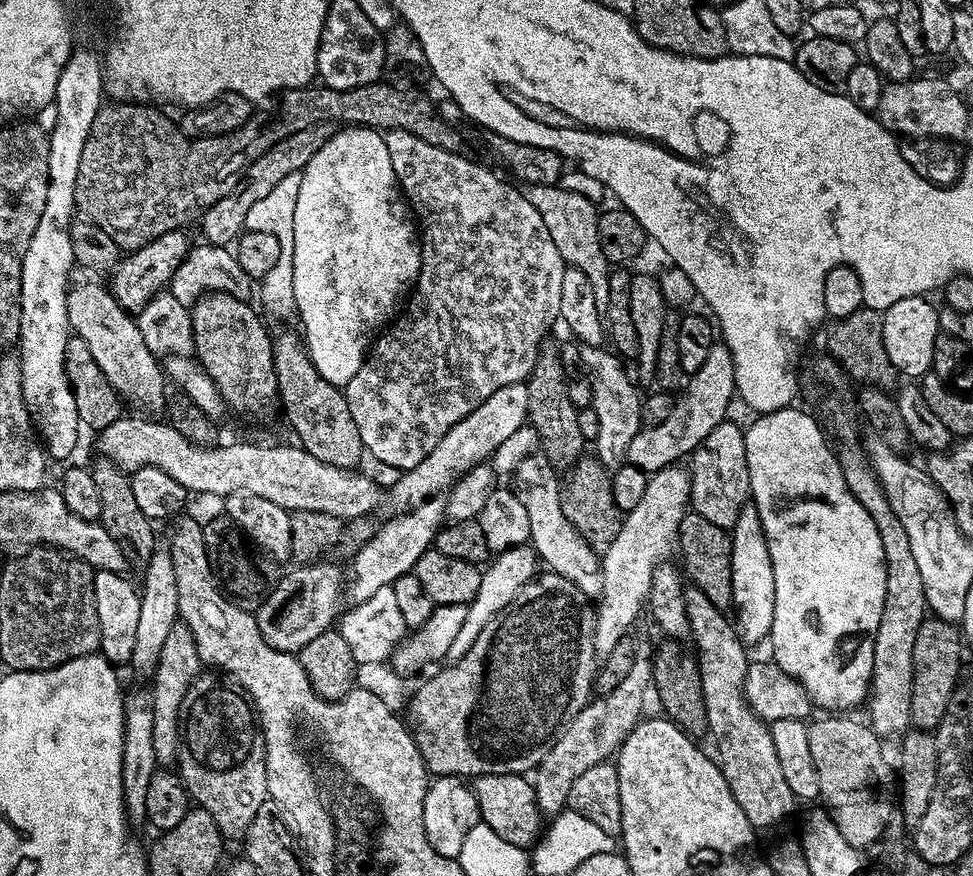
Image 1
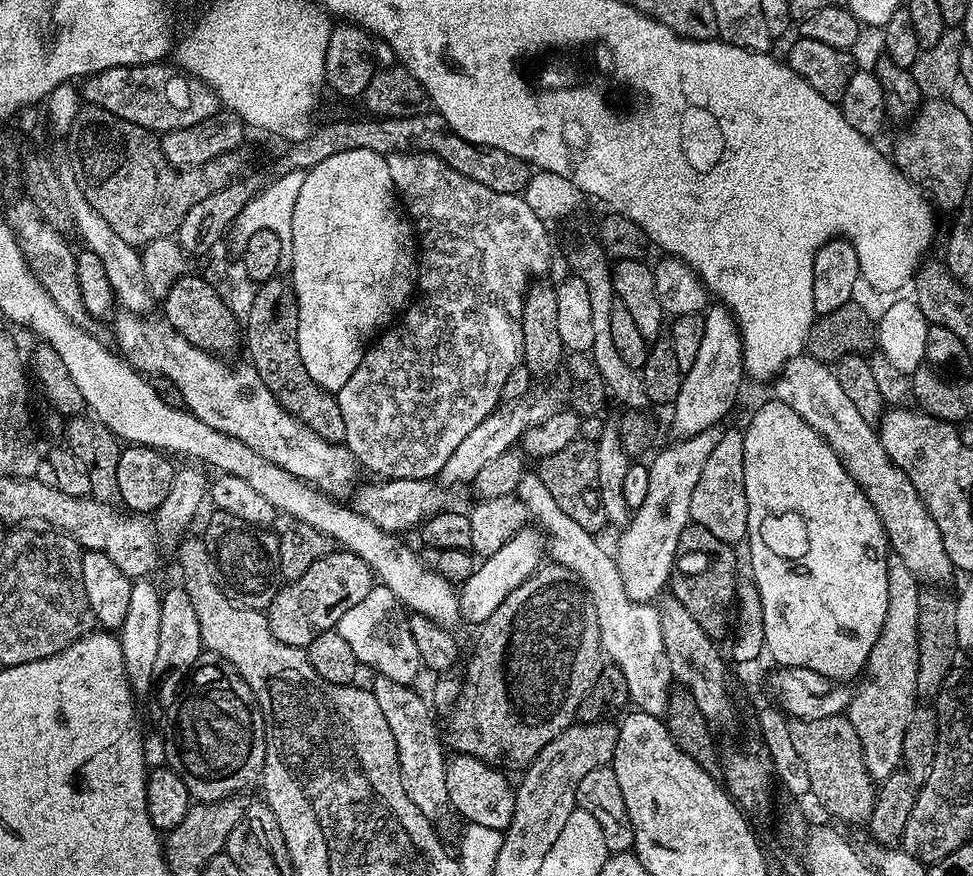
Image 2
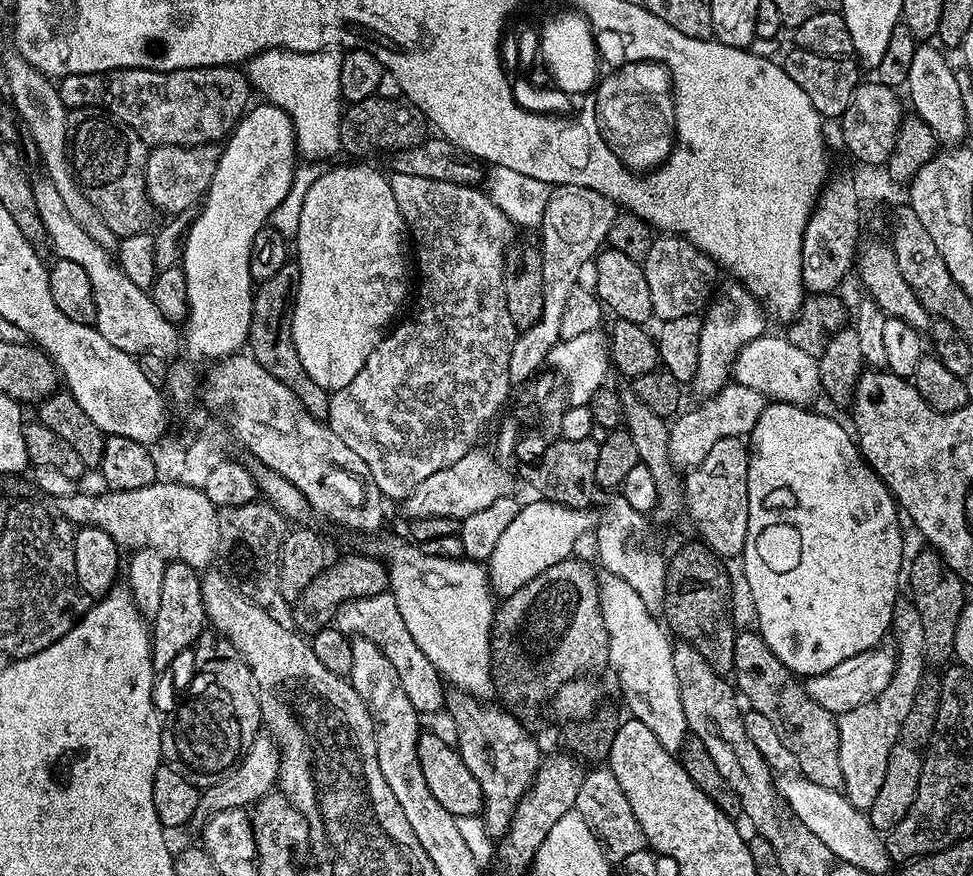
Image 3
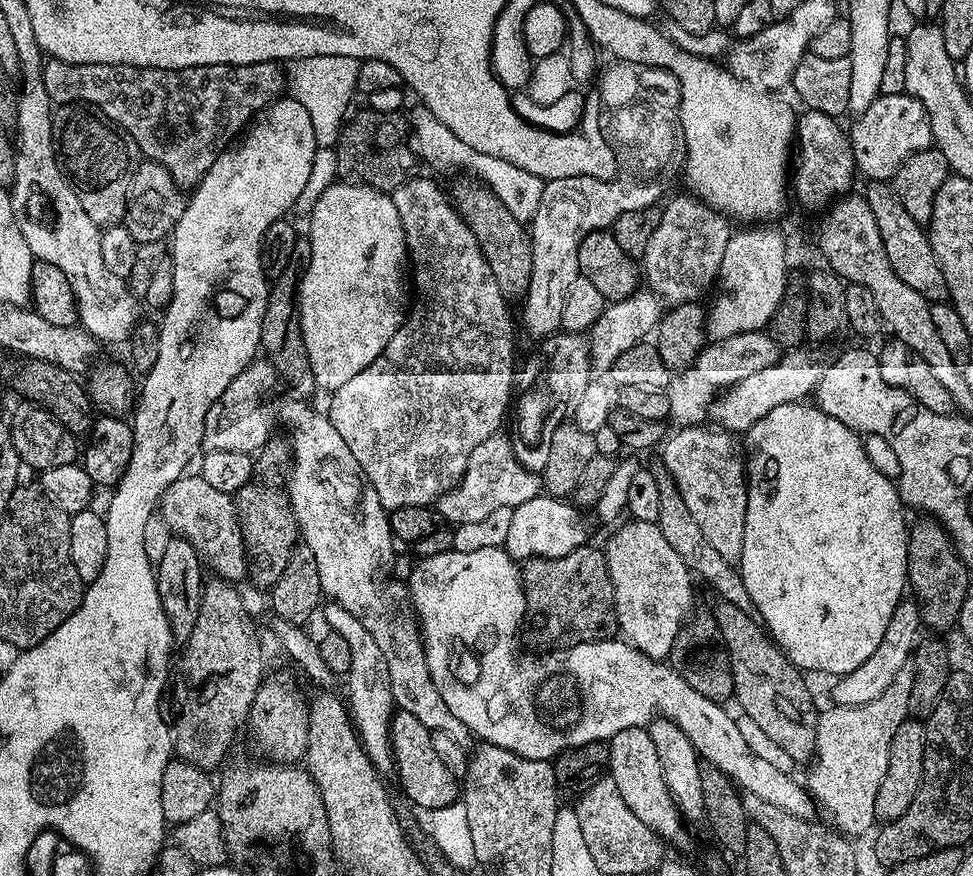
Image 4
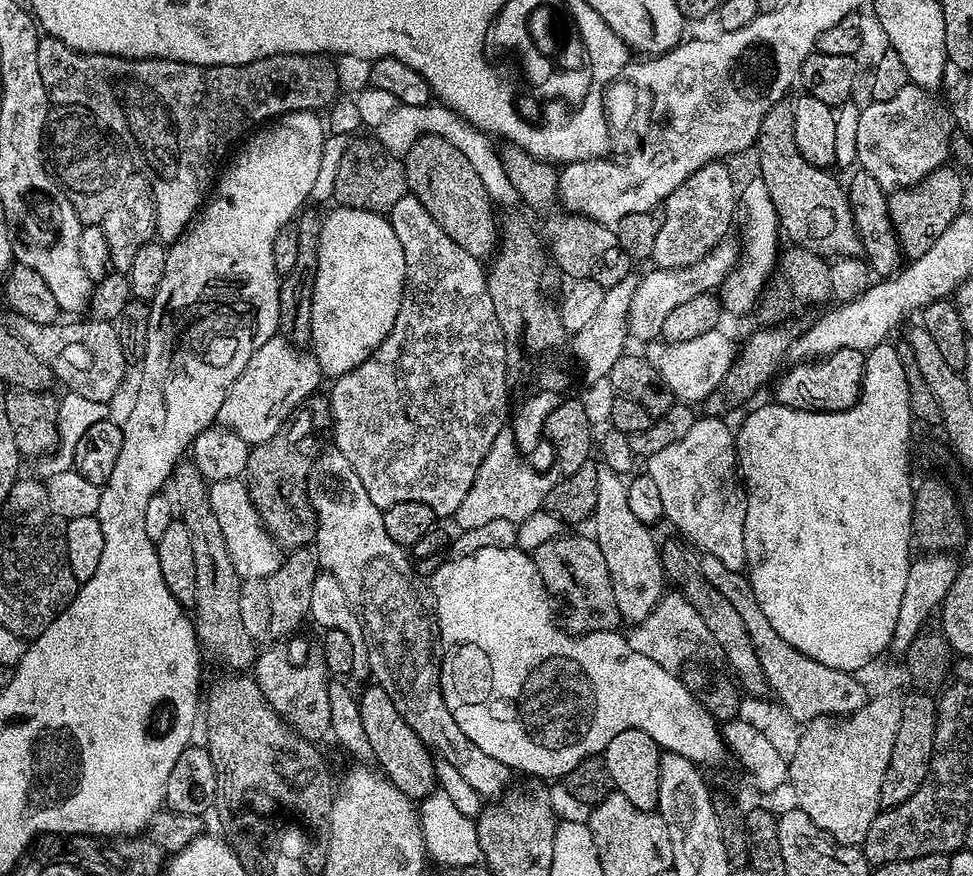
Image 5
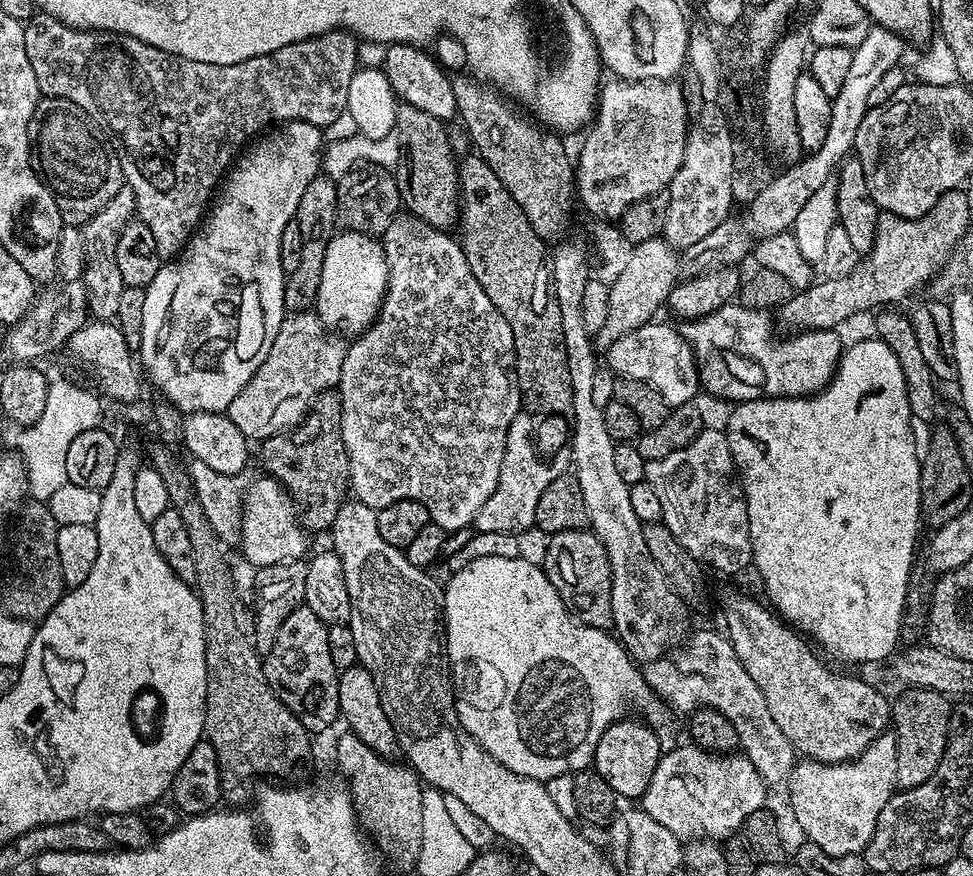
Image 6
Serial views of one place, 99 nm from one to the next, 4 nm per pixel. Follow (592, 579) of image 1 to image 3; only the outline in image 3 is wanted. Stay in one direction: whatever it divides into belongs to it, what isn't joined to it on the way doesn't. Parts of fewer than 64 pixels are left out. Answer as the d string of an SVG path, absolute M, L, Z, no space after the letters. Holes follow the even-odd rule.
M604 574L599 577L599 581L602 622L606 622L606 634L608 635L608 664L616 667L620 688L625 692L624 700L628 703L629 710L632 711L629 712L631 719L642 722L642 726L650 729L654 738L658 738L658 742L662 742L662 746L668 752L679 753L680 749L684 747L684 738L689 735L689 731L686 710L682 710L682 698L678 694L678 677L674 675L673 641L668 641L669 633L665 625L659 619L656 621L648 617L649 609L617 576Z

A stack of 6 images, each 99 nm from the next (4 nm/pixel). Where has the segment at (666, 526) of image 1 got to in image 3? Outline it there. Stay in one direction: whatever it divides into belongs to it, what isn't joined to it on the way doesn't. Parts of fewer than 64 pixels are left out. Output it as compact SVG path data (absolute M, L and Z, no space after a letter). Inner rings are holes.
M729 382L724 385L722 391L700 403L704 404L690 409L689 412L681 411L671 421L668 430L670 458L680 470L695 468L698 462L702 462L702 458L706 458L706 454L710 454L710 450L714 450L714 442L722 442L722 438L751 437L758 418L762 418L766 397L758 390L750 390L750 386Z

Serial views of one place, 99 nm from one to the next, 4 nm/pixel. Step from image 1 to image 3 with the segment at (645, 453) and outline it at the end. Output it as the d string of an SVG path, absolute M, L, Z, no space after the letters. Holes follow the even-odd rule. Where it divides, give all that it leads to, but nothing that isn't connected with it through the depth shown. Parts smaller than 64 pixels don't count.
M728 282L713 295L702 316L702 338L698 342L698 374L694 388L701 392L701 397L709 398L723 390L729 383L732 364L740 348L754 338L765 335L764 320L766 313L759 300L739 282Z

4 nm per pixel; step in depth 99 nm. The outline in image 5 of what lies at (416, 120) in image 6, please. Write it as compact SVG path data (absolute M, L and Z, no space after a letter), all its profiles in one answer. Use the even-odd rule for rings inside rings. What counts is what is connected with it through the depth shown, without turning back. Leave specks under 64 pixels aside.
M423 135L402 156L408 192L426 206L438 226L466 254L488 258L498 247L498 215L493 200L478 171L454 146L453 141L438 136Z

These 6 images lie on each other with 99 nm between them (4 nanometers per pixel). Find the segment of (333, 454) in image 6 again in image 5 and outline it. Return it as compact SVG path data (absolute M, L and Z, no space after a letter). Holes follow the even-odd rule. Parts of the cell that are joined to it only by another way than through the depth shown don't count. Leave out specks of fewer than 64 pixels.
M320 394L313 395L304 401L290 419L274 434L274 438L266 438L266 442L255 445L248 454L248 470L246 483L248 493L262 518L265 530L275 539L281 549L307 549L316 538L316 511L308 497L308 476L312 473L312 463L322 451L324 436L329 435L332 426L332 410L327 399Z

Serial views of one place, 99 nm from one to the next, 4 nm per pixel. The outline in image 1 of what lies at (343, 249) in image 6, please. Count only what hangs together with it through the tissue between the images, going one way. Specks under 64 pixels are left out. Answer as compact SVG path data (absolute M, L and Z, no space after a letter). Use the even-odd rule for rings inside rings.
M344 126L336 130L303 168L301 176L302 186L299 187L298 202L294 209L294 278L291 284L294 286L295 315L300 316L300 324L304 327L302 333L304 346L308 349L308 356L314 362L318 374L322 374L326 382L346 386L350 378L354 378L354 374L358 374L358 370L363 366L364 358L368 355L378 333L401 311L402 302L407 301L415 289L416 280L420 276L422 240L418 235L418 224L414 219L414 213L400 190L400 184L396 181L394 165L390 163L390 150L386 150L383 135L377 129Z

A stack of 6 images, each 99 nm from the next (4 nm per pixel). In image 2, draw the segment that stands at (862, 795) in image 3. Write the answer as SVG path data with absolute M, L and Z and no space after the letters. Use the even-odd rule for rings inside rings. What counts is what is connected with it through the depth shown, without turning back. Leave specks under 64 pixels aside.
M889 555L886 622L882 622L878 642L874 642L874 650L870 650L866 675L859 681L860 689L853 691L846 713L858 734L864 770L876 782L884 781L901 767L903 734L918 705L918 598L921 591L921 581L906 567L906 562L898 555Z

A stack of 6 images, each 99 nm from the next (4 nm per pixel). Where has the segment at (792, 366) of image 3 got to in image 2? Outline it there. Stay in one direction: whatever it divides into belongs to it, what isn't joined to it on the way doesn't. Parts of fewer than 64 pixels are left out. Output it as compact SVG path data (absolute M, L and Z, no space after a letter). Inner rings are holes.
M801 354L795 356L790 362L786 362L786 366L781 368L775 377L775 384L775 399L790 406L790 410L794 410L794 414L798 414L798 418L805 420L835 450L838 458L844 463L844 468L854 478L856 485L864 491L866 498L874 506L878 518L882 518L882 526L888 535L891 551L900 556L902 562L906 562L906 567L916 575L917 580L928 586L944 586L944 583L954 575L954 569L950 562L950 554L946 554L946 546L942 546L942 534L938 534L938 526L934 522L934 518L930 518L930 514L926 510L918 490L914 490L910 478L906 478L904 471L898 466L894 466L892 459L882 450L877 429L868 424L866 418L862 418L862 414L858 414L854 402L850 402L850 398L842 391L835 371L825 361L815 360L813 356Z

